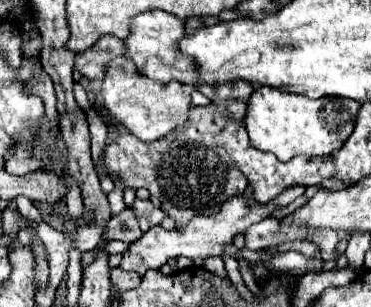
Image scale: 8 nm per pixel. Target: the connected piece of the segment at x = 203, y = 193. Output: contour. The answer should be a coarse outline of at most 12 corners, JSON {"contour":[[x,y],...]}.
{"contour":[[243,100],[193,108],[155,142],[119,134],[103,154],[125,188],[183,228],[243,194],[215,142]]}

